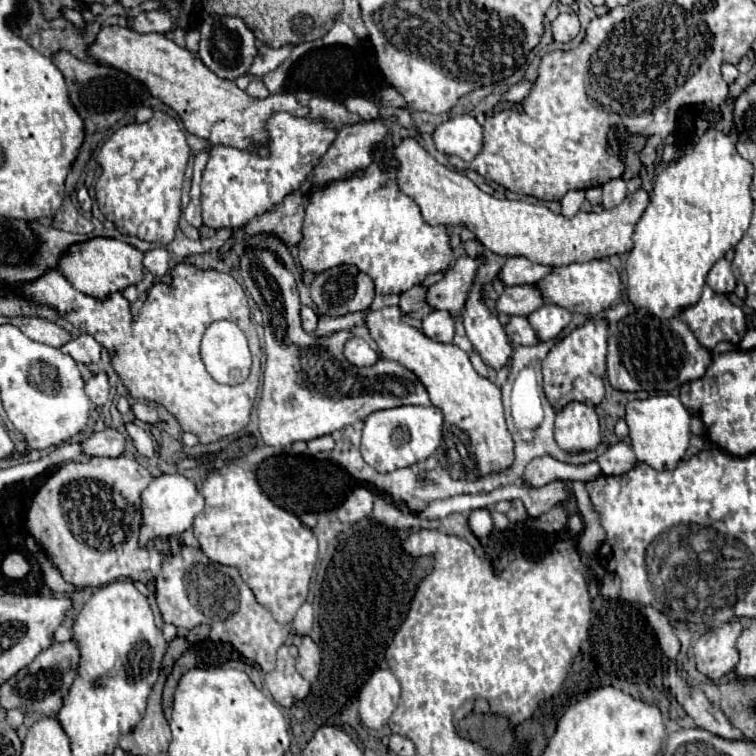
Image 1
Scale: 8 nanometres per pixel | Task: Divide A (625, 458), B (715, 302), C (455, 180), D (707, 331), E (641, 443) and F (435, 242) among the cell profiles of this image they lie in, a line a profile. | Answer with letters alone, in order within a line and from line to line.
A
B D
C
E
F

